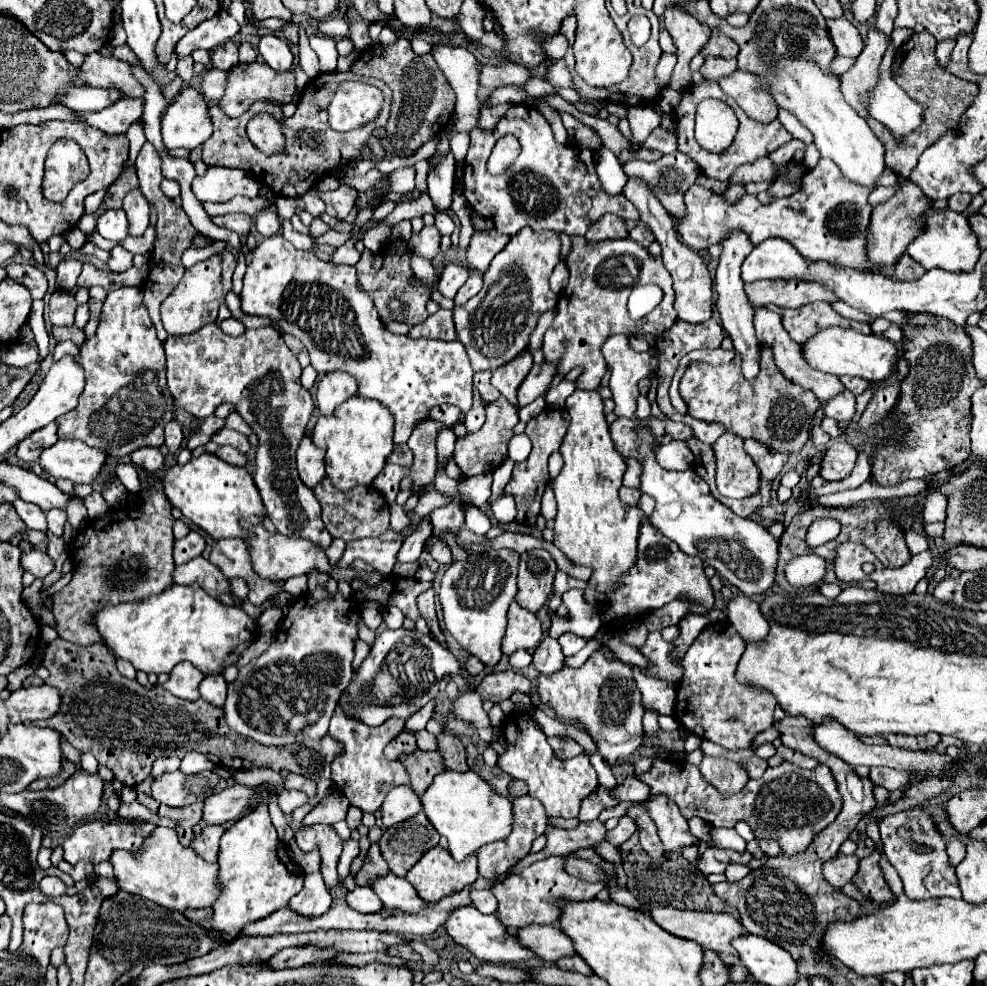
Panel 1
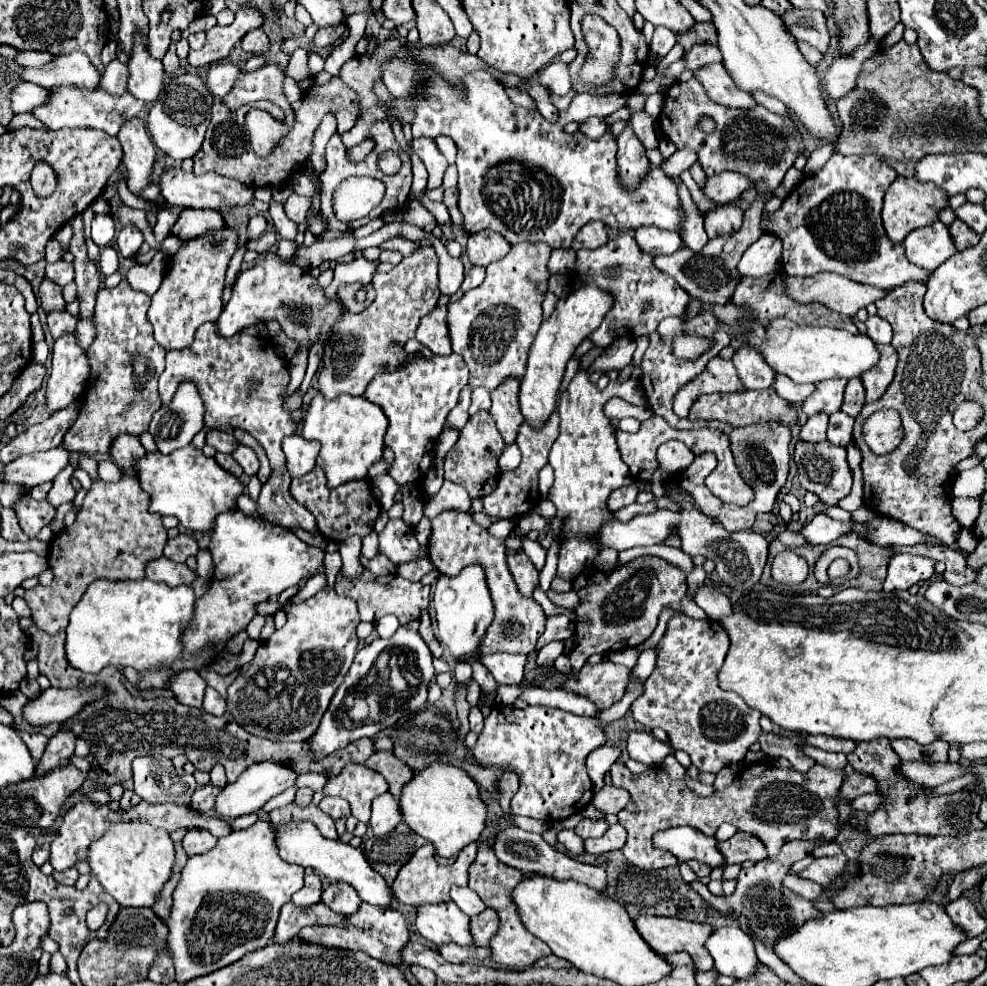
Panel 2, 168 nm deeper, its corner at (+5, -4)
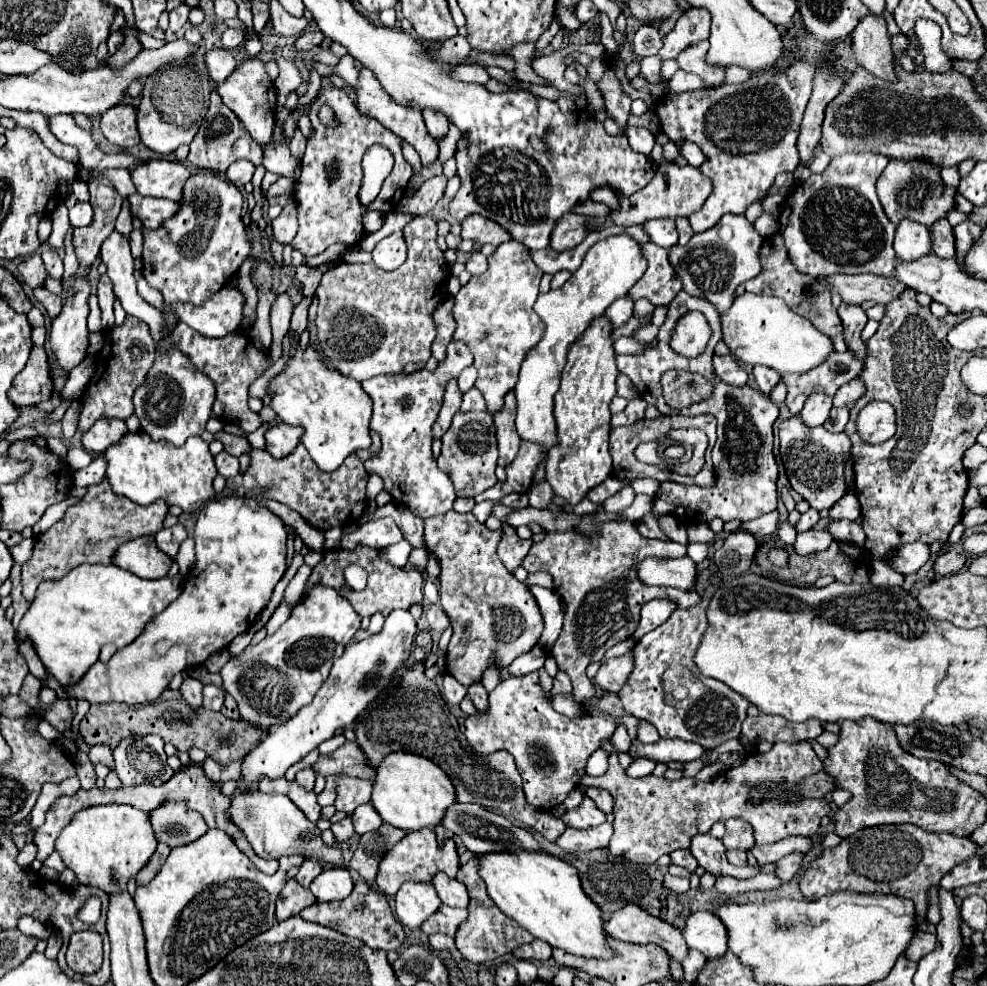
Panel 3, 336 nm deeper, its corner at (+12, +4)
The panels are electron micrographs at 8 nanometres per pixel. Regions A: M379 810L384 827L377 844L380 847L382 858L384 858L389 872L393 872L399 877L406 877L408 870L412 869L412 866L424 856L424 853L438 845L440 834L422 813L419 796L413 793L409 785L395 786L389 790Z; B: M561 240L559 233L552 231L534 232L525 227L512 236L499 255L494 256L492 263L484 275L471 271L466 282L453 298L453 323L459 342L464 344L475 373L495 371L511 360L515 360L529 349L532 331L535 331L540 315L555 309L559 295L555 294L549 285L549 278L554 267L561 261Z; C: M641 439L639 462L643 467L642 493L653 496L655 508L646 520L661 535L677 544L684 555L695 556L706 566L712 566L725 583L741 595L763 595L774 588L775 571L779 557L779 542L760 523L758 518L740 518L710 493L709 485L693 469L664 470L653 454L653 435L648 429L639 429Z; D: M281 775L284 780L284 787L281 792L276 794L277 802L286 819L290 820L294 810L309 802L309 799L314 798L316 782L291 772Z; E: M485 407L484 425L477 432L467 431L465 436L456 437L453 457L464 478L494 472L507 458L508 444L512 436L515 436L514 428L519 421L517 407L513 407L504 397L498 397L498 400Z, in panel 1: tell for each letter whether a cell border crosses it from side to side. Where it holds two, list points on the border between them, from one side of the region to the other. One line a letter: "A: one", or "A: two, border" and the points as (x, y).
A: two, border (421, 811), (402, 821), (383, 829)
B: two, border (483, 275), (482, 285), (479, 290), (464, 303), (455, 307)
C: one
D: two, border (283, 790), (297, 788), (303, 791), (309, 798)
E: one

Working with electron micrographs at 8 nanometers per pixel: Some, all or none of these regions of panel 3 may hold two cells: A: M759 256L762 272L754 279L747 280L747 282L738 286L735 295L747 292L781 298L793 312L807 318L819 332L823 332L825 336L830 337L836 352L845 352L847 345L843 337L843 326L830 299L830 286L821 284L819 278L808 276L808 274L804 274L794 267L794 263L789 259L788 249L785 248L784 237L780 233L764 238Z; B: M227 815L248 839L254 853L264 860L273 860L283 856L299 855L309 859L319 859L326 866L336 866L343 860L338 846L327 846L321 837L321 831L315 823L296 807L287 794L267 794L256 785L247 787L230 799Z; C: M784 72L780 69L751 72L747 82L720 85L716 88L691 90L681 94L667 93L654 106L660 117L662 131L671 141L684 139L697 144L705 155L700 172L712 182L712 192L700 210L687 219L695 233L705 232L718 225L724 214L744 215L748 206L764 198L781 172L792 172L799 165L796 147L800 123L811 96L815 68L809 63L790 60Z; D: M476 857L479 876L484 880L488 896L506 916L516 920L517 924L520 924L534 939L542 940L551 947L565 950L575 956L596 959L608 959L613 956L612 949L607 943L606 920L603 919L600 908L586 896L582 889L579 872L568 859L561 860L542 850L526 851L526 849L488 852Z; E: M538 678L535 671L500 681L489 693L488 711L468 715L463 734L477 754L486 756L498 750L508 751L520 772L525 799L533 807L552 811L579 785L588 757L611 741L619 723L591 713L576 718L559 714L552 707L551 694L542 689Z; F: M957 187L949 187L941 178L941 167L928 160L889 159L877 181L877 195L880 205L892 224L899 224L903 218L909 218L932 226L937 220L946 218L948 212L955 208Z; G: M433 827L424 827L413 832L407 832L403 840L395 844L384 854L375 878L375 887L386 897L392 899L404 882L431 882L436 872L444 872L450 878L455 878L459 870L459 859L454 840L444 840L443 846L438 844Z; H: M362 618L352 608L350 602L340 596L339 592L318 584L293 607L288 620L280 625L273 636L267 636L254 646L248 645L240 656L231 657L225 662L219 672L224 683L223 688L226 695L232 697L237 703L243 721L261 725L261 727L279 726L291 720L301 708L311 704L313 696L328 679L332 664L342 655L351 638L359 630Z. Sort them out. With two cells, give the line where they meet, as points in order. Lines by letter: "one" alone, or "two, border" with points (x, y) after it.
A: one
B: one
C: one
D: one
E: one
F: one
G: one
H: one

